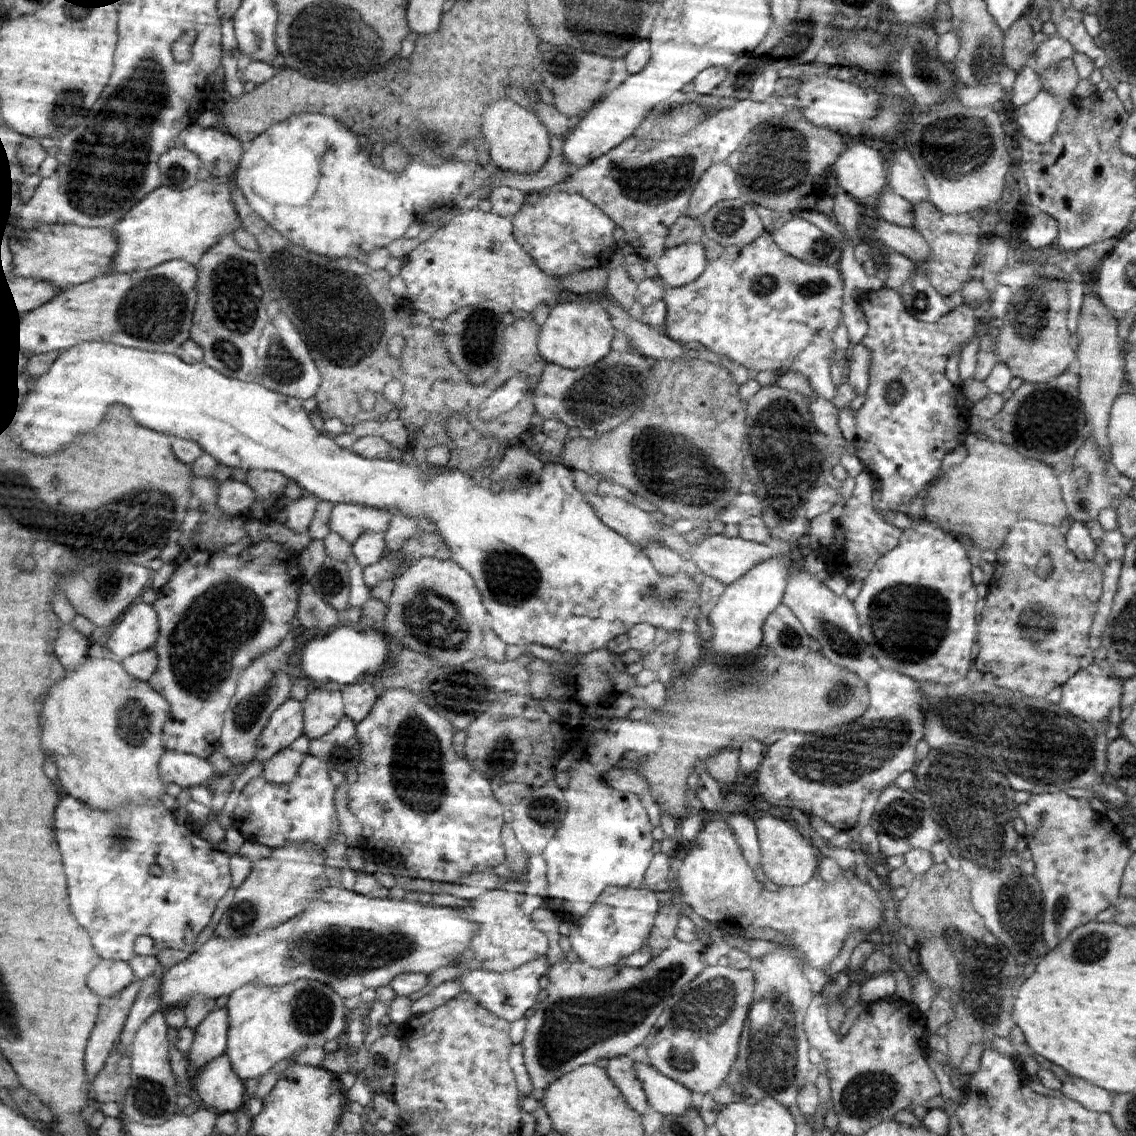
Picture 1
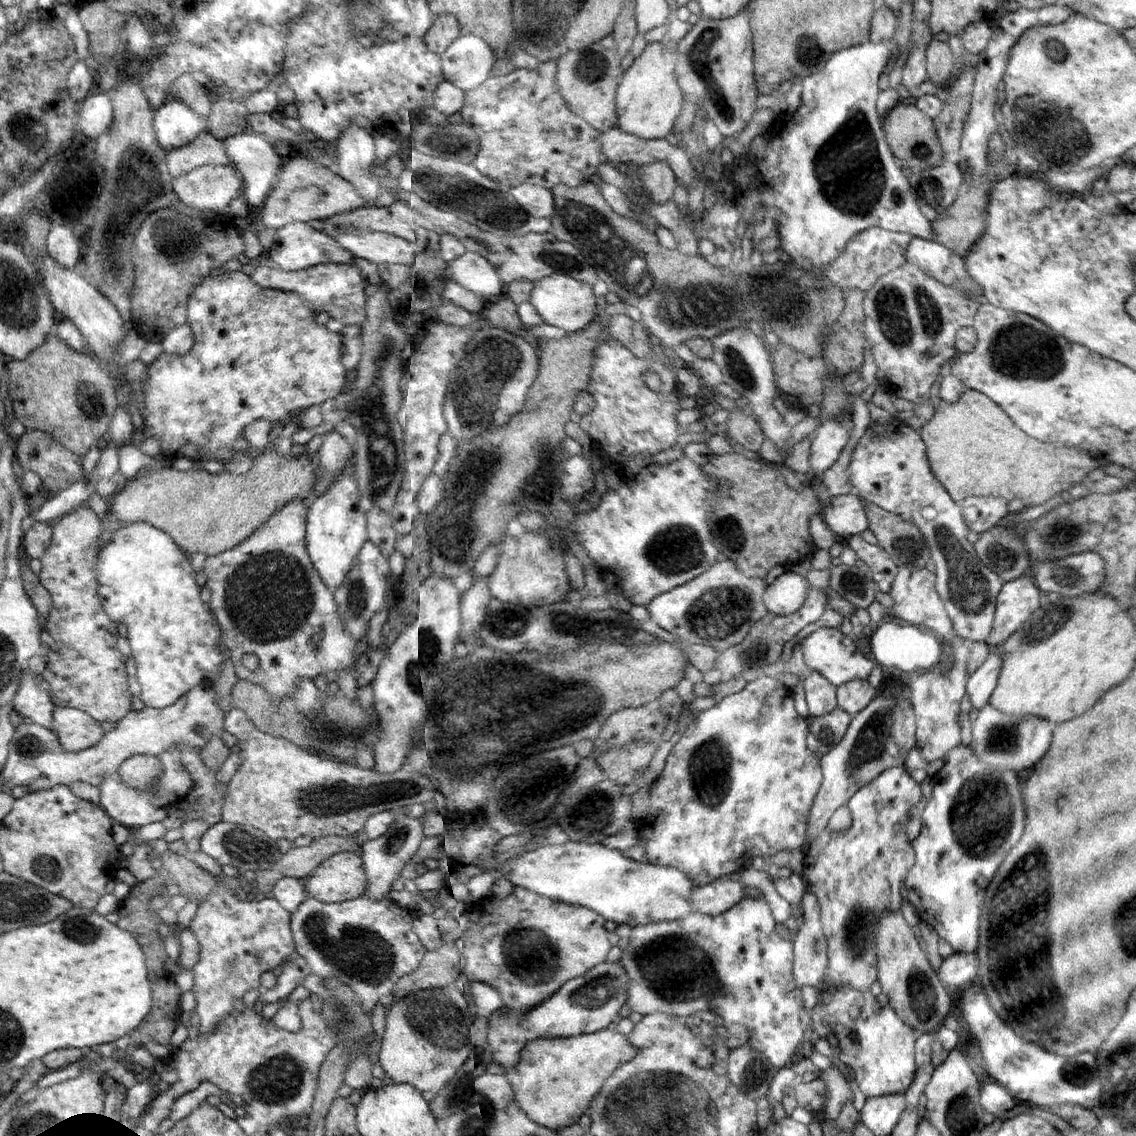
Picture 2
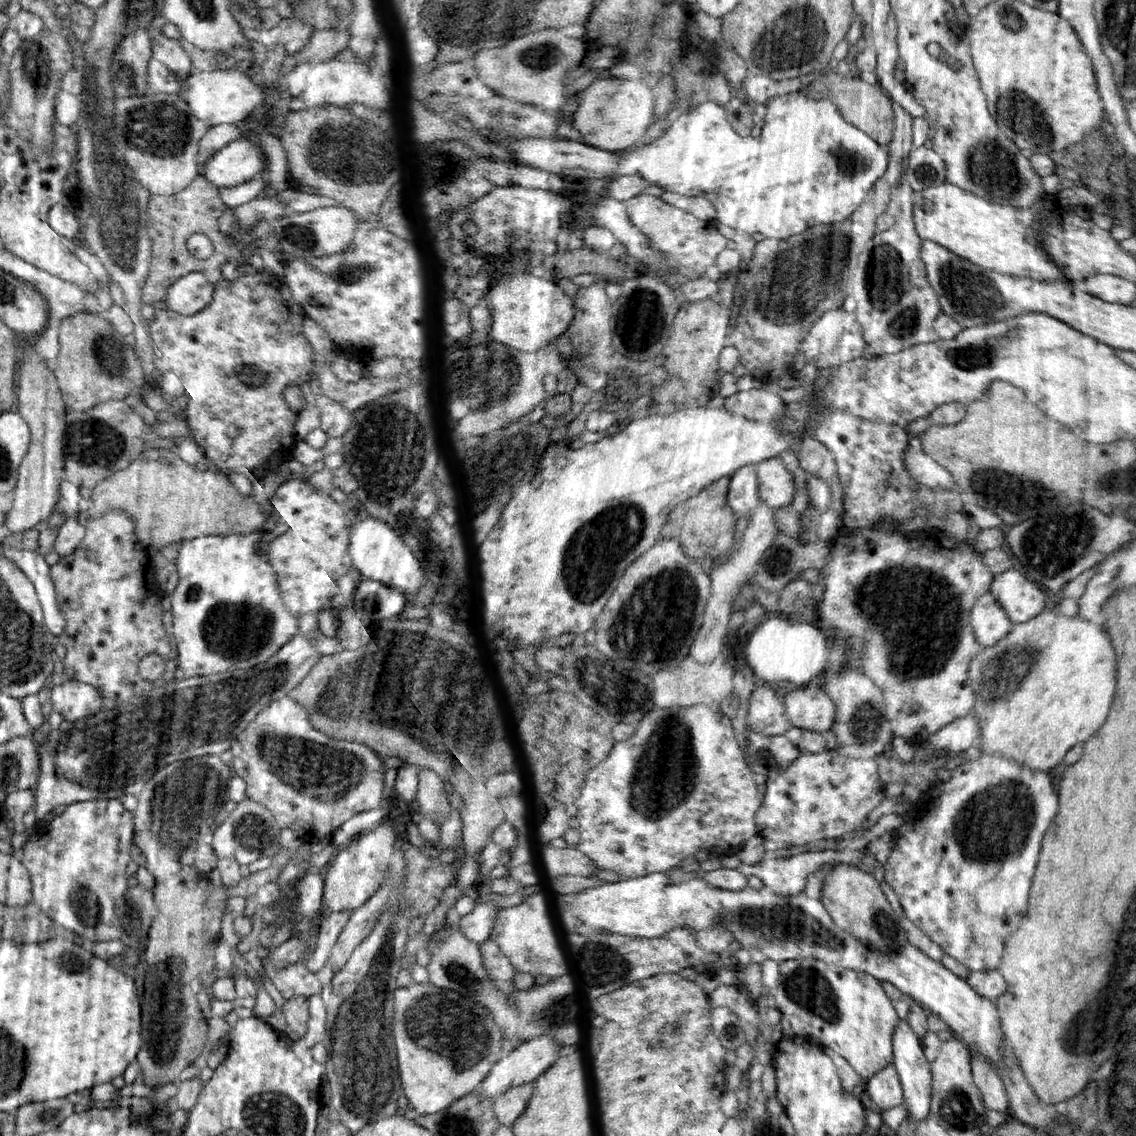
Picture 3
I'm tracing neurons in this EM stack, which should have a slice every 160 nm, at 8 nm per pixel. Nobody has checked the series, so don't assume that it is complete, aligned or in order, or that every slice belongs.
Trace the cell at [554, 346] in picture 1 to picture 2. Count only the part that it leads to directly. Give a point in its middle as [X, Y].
[564, 303]

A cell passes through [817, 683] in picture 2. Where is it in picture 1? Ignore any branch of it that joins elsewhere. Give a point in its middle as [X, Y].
[323, 708]

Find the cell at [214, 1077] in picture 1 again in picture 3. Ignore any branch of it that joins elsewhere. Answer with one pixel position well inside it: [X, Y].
[886, 1089]

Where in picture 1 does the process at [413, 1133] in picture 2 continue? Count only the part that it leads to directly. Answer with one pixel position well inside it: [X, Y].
[767, 1128]

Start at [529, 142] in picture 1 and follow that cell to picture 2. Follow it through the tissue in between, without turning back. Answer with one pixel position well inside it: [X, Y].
[649, 102]

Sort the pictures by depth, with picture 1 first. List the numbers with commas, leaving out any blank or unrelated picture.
1, 3, 2

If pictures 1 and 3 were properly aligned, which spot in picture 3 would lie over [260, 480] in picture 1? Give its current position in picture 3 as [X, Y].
[873, 443]

